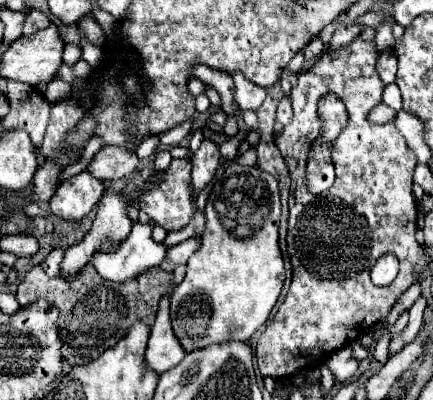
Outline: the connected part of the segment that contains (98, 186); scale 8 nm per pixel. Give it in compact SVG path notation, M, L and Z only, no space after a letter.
M88 170L68 178L50 200L50 212L62 220L82 220L104 194L104 182L90 176Z

